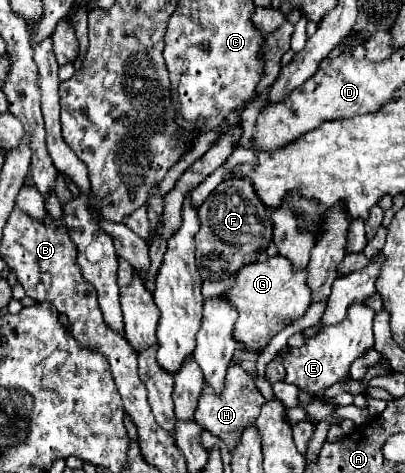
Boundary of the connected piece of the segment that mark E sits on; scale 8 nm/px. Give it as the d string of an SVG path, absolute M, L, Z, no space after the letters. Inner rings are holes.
M354 304L348 310L348 316L338 326L324 326L314 338L308 338L308 342L300 350L288 350L288 354L282 358L282 366L286 370L284 382L296 384L302 392L320 394L326 388L330 388L336 382L346 380L350 364L364 356L374 346L374 334L372 334L372 318L374 310L370 310L364 304Z

